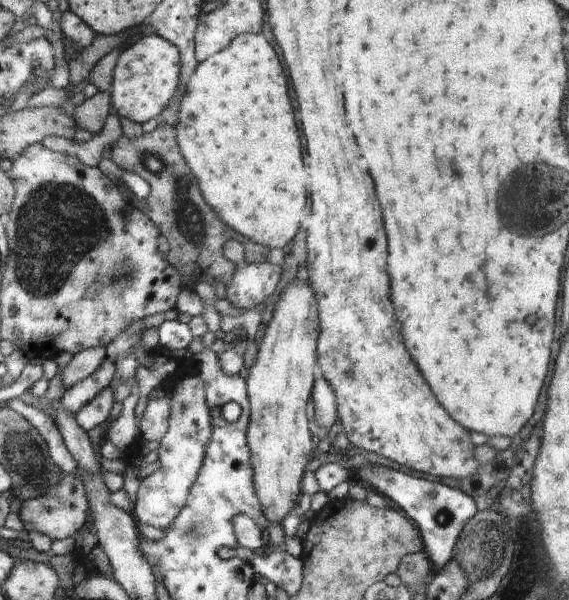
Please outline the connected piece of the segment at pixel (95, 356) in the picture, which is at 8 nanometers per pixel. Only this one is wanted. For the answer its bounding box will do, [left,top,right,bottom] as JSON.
[63,347,109,389]

